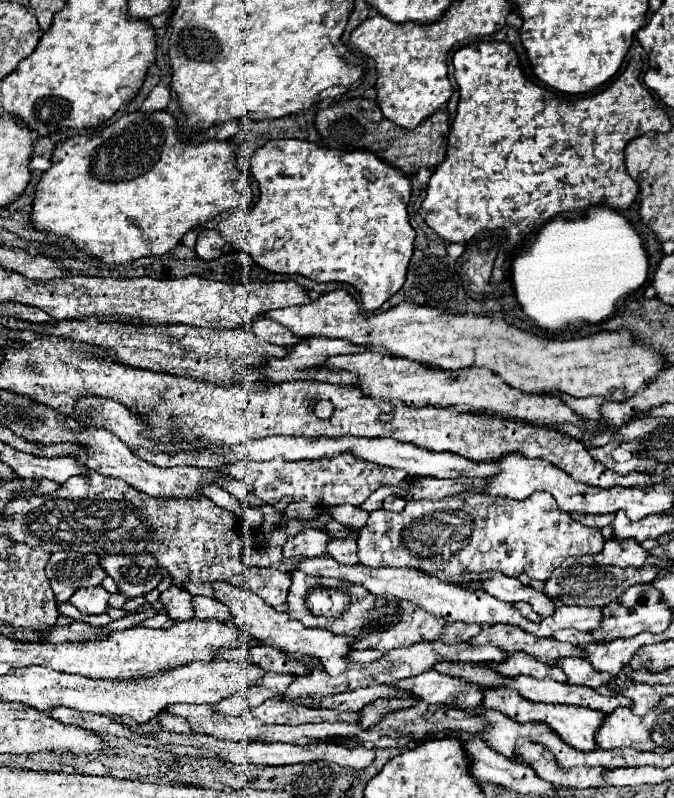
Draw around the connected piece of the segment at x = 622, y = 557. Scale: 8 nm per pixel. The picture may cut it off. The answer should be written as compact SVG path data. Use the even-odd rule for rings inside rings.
M607 540L603 550L593 556L595 564L613 564L619 568L643 566L645 556L641 554L641 544L635 540Z

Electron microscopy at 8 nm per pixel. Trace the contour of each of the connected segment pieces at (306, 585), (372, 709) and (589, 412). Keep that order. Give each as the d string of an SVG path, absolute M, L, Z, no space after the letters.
M301 570L291 572L293 584L289 590L289 598L287 598L287 614L293 620L303 622L309 628L325 628L331 630L335 634L347 634L347 636L355 636L355 650L379 650L379 652L389 652L393 648L403 648L403 646L411 646L417 642L445 642L445 644L459 644L459 642L469 642L471 636L477 636L481 632L479 624L447 624L443 620L437 620L435 616L431 616L429 612L425 612L423 608L419 608L417 604L411 604L409 600L383 600L383 606L373 608L373 610L363 610L361 602L351 596L351 606L347 608L347 612L339 618L319 618L313 616L307 608L305 608L305 596L307 592L317 584L317 586L325 586L329 584L329 578L313 578L303 574Z
M407 696L407 698L385 698L385 700L377 700L369 706L365 706L361 710L361 720L359 724L363 728L371 728L371 726L377 726L389 712L395 712L395 710L403 710L403 708L411 708L417 704L417 696Z
M553 392L553 396L559 396L577 416L585 418L585 420L601 420L601 404L605 402L603 396L595 396L595 398L571 398L569 394L561 394L561 392Z

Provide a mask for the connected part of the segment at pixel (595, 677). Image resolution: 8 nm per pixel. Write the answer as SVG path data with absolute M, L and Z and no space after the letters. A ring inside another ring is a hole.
M563 658L557 666L565 670L571 684L583 684L583 686L591 686L597 690L597 688L607 686L613 680L611 674L597 672L585 658Z

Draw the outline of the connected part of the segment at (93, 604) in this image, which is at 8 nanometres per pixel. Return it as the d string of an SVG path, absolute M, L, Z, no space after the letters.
M95 586L95 588L81 588L79 592L75 592L69 602L83 614L101 614L105 612L105 608L109 600L109 592L103 586Z

